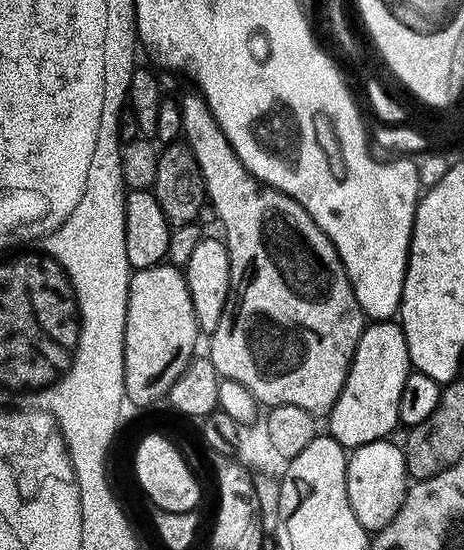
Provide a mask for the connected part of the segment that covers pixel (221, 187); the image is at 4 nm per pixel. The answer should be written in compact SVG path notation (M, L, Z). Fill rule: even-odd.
M191 90L186 97L181 97L180 114L182 136L202 171L205 195L210 204L214 203L215 214L222 216L222 228L226 231L224 239L230 259L230 278L256 278L256 270L260 270L262 274L270 272L270 288L266 280L258 284L262 296L256 298L254 294L254 298L248 298L244 292L244 296L240 296L238 300L231 296L228 298L226 309L220 318L220 326L216 326L216 330L208 336L208 359L221 379L240 382L240 386L248 389L259 405L270 408L300 406L300 410L315 414L329 413L336 398L340 398L340 390L346 381L362 331L366 329L368 317L363 314L360 302L356 302L354 288L338 256L324 258L336 276L334 286L328 294L328 304L304 304L304 310L280 310L280 286L274 286L272 270L264 262L258 240L258 224L262 212L270 210L272 206L292 212L296 224L308 228L308 240L320 254L338 254L338 251L332 246L324 230L316 226L308 210L300 206L300 202L260 183L240 163L236 150L232 150L228 138L224 138L224 130L220 130L212 110L201 94ZM250 310L254 310L256 314L256 320L252 324L248 324L248 318L252 318Z

